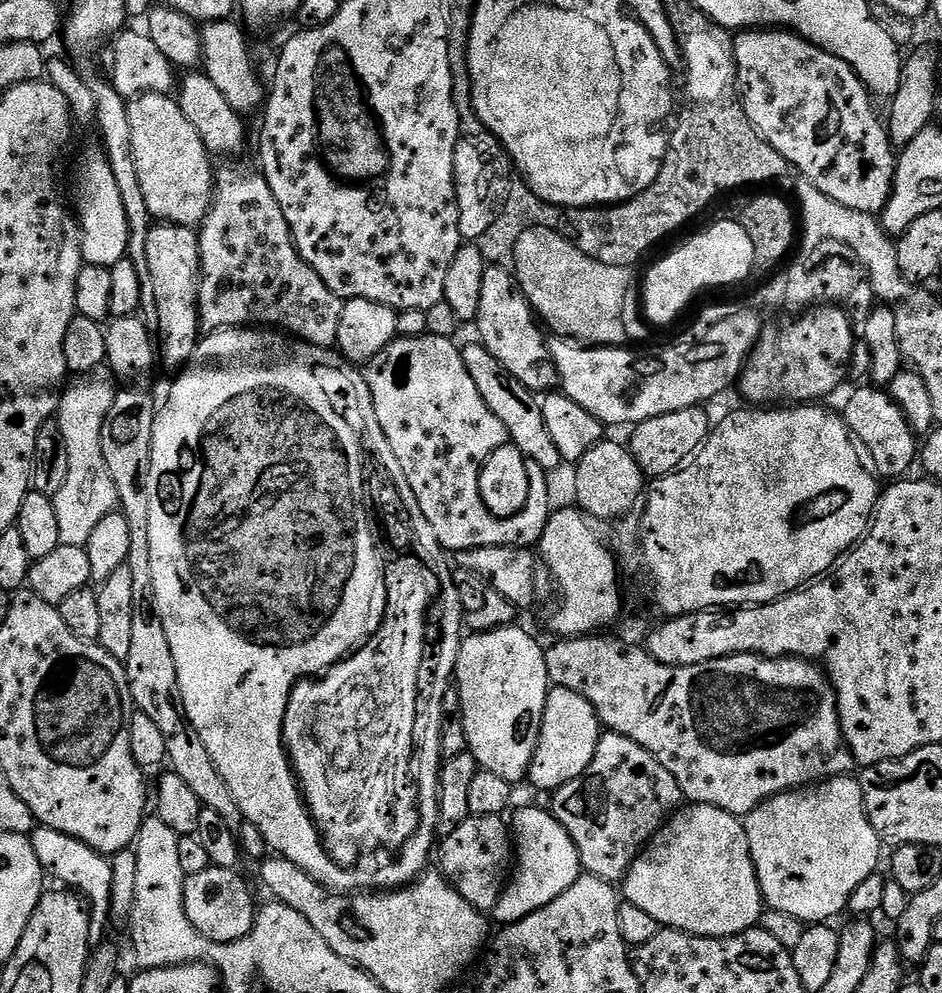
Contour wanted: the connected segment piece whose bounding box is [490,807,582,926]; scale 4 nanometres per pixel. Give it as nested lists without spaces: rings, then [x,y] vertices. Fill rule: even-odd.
[[[547,807],[520,808],[510,820],[510,835],[514,841],[514,867],[498,902],[490,913],[497,925],[513,924],[554,902],[582,874],[580,855],[562,822]]]

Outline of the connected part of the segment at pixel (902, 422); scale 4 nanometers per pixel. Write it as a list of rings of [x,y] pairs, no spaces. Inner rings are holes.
[[[860,386],[856,393],[849,398],[844,404],[844,409],[842,409],[842,415],[844,417],[844,423],[848,426],[848,431],[853,437],[862,445],[864,443],[863,451],[869,452],[872,455],[872,460],[876,463],[875,471],[879,473],[881,477],[892,476],[888,478],[900,478],[912,468],[912,463],[915,465],[918,460],[918,436],[917,433],[912,431],[910,422],[902,414],[902,410],[897,406],[897,404],[892,400],[892,397],[888,395],[887,391],[881,390],[876,386],[869,386],[870,388],[862,388],[866,386]]]

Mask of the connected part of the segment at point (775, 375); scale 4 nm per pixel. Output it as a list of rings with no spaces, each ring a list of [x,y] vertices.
[[[817,306],[815,308],[809,308],[800,316],[788,329],[784,328],[768,328],[765,327],[761,331],[758,342],[752,347],[752,352],[749,354],[748,359],[744,362],[744,369],[740,372],[740,378],[738,381],[738,389],[749,400],[749,405],[752,406],[776,406],[781,402],[824,402],[831,392],[836,392],[840,387],[843,386],[844,380],[849,379],[849,368],[851,366],[851,356],[854,346],[858,342],[858,336],[856,336],[852,331],[854,331],[854,325],[852,319],[848,317],[847,312],[844,311],[843,307],[840,306]]]

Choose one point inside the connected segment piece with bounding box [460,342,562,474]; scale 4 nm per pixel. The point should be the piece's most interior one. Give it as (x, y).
(518, 408)

